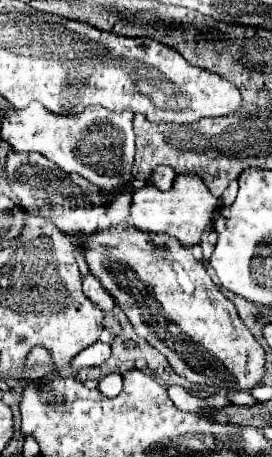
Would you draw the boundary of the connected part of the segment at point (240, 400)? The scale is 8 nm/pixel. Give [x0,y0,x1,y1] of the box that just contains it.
[226,392,256,406]

